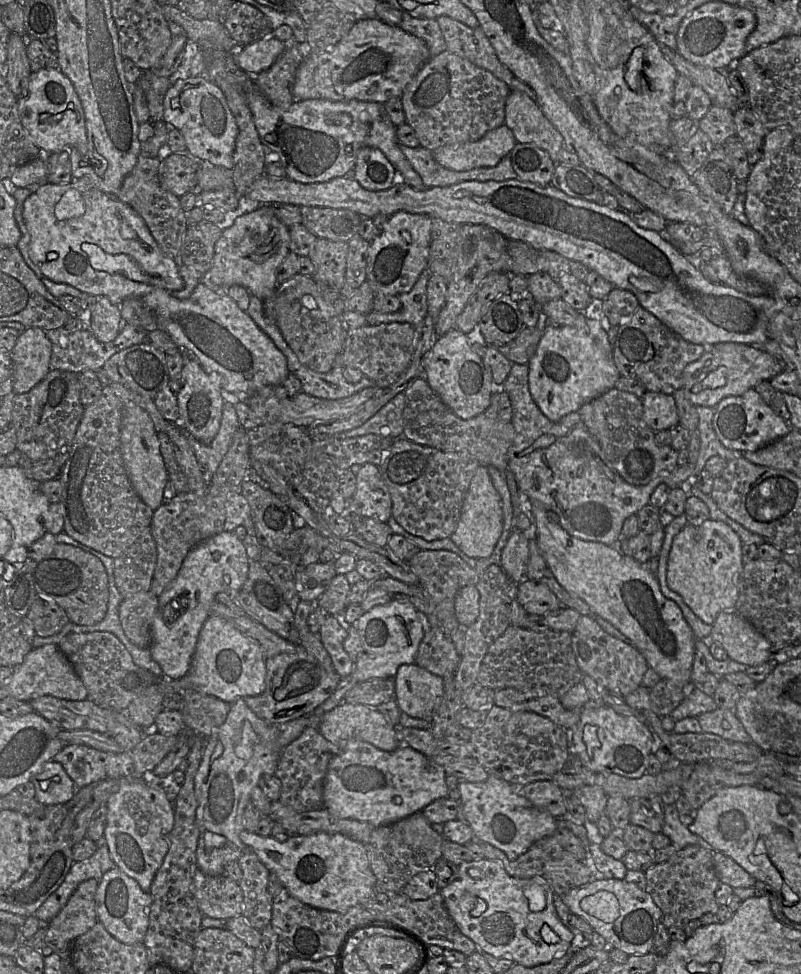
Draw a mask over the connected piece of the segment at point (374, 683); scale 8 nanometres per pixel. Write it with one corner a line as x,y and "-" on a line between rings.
374,678
355,684
346,694
349,703
363,704
377,708
380,704
394,699
395,683
393,679

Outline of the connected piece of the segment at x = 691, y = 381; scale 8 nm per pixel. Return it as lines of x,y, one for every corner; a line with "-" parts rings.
720,343
707,347
704,355
684,370
684,390
696,407
716,406
723,398
740,396
762,381
770,381
784,369
783,364
760,346

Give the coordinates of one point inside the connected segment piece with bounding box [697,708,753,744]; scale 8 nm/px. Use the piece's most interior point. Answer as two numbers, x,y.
724,723

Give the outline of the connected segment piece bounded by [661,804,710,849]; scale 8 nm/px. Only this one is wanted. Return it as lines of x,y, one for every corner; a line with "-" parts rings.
664,805
664,823
661,833
671,840
671,845
680,849
700,845
710,847
701,837
691,833
688,826
694,821
694,815
680,815
675,805

